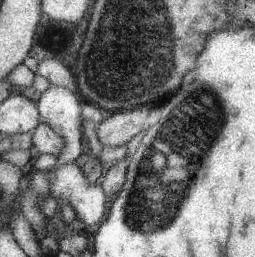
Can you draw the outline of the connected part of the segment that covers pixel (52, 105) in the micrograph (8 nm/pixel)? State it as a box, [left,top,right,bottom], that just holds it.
[37,85,82,165]

